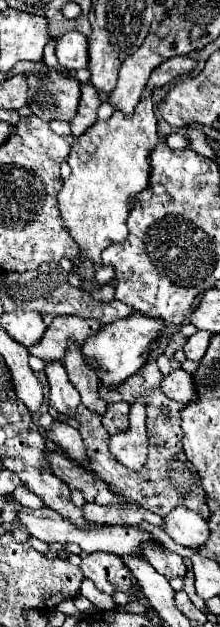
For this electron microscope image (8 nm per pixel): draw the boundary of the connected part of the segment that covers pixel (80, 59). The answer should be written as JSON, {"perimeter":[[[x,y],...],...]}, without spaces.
{"perimeter":[[[65,33],[55,41],[55,51],[59,65],[65,69],[87,69],[87,37],[81,33]]]}

